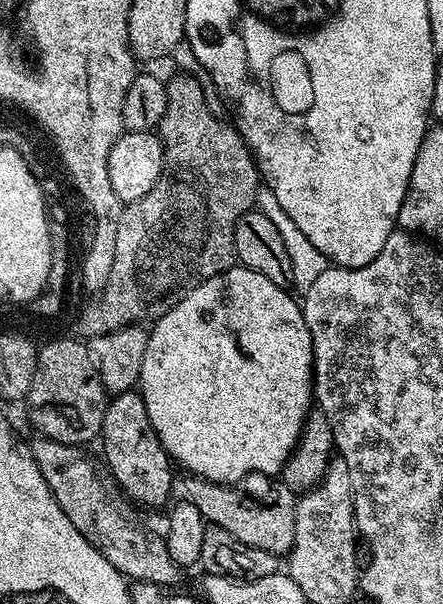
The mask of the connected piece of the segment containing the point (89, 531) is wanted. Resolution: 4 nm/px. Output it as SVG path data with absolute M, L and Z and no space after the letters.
M44 437L34 438L34 443L28 444L29 452L33 454L35 465L39 465L39 473L43 473L43 481L47 481L47 489L59 501L59 509L67 513L67 518L83 537L126 580L138 583L158 583L161 588L168 588L179 575L179 568L175 561L171 561L171 553L167 553L167 545L160 534L152 535L141 527L136 527L127 516L121 512L121 507L109 496L97 467L84 455L80 446L71 443L60 443L54 439Z

